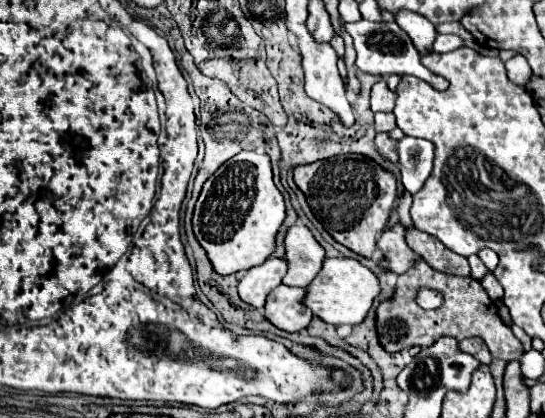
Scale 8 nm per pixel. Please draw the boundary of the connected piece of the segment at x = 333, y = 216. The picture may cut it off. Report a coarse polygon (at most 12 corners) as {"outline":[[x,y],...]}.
{"outline":[[366,155],[298,165],[294,183],[338,243],[374,255],[396,177]]}

